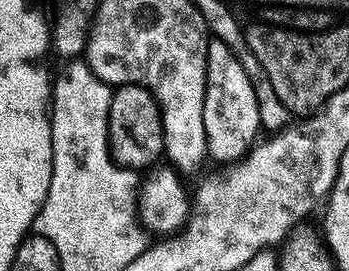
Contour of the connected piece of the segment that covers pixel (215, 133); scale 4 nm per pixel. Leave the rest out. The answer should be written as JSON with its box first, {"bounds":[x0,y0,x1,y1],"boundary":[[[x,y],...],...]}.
{"bounds":[204,38,261,165],"boundary":[[[211,38],[208,45],[208,69],[204,93],[204,133],[207,156],[211,160],[214,158],[218,163],[226,163],[225,165],[233,165],[241,161],[250,148],[255,146],[261,126],[257,97],[248,73],[244,71],[236,53],[224,41]]]}

